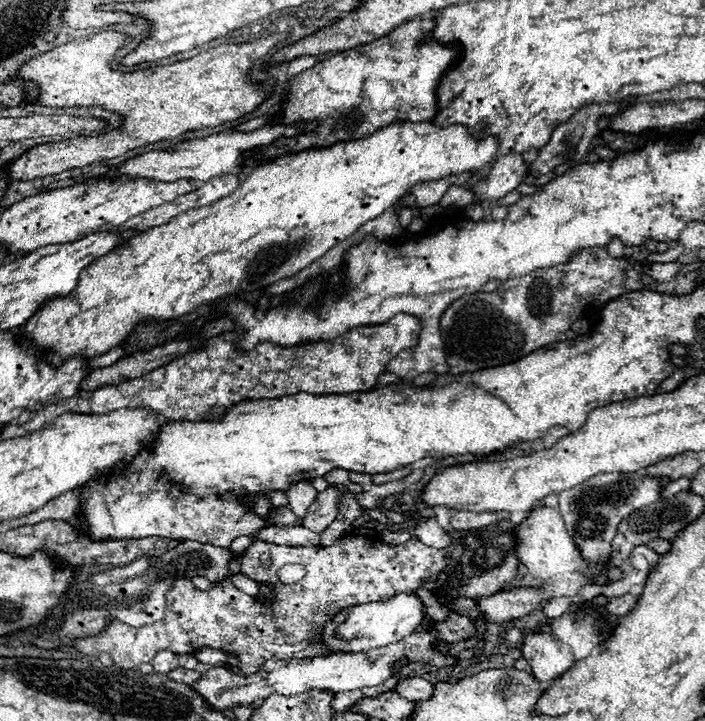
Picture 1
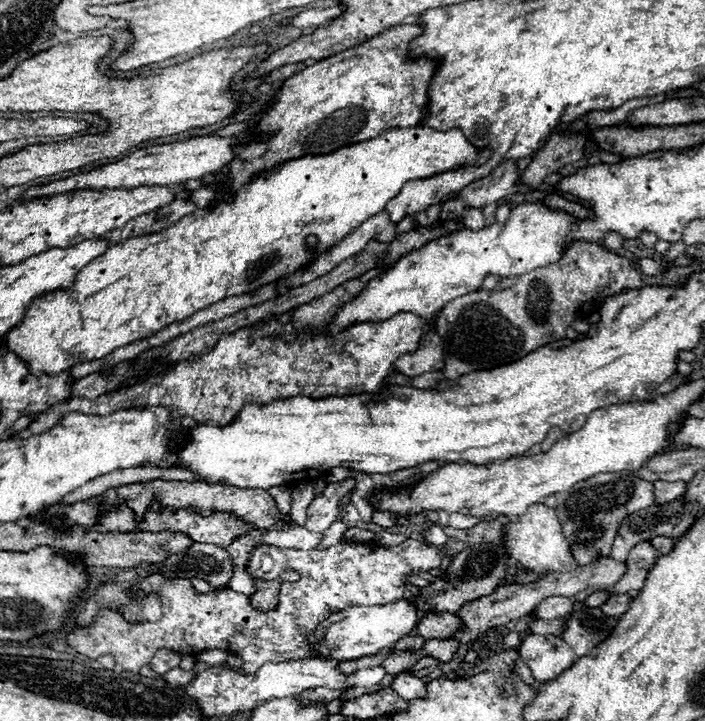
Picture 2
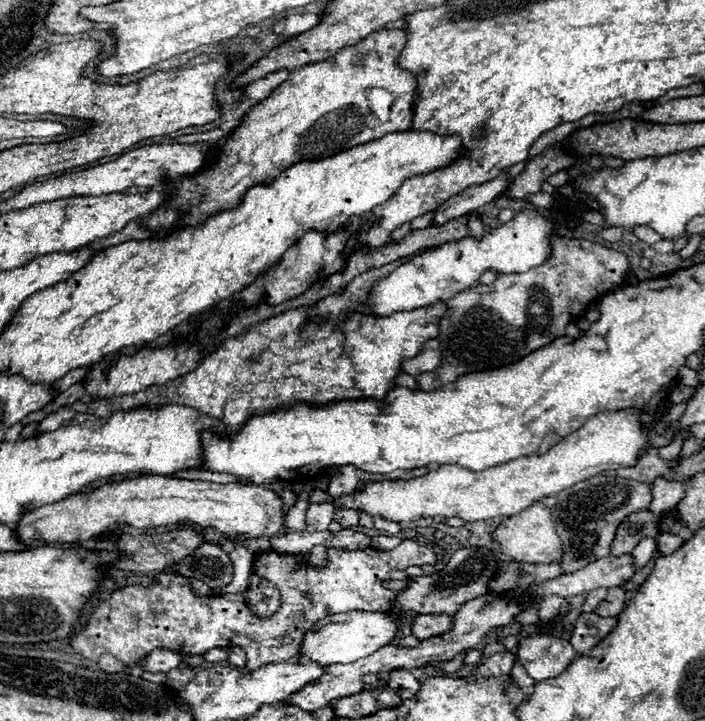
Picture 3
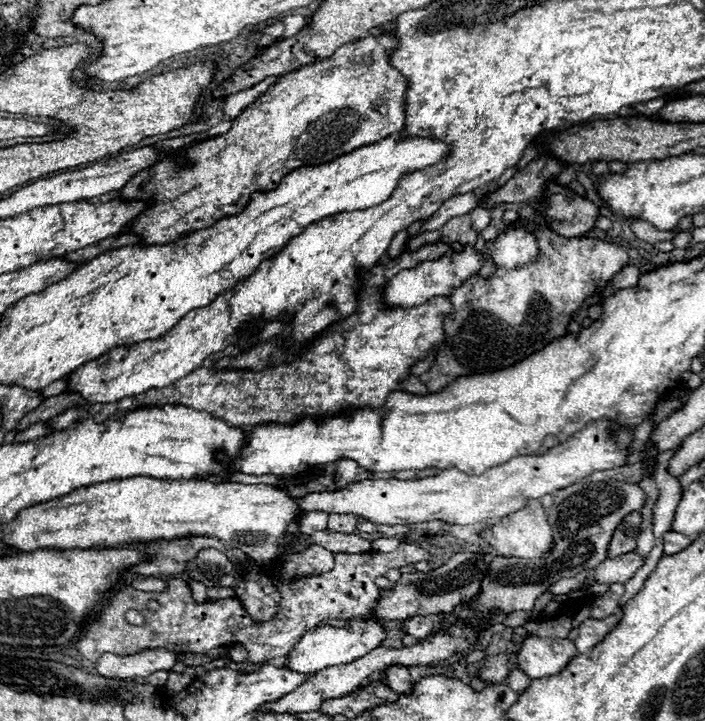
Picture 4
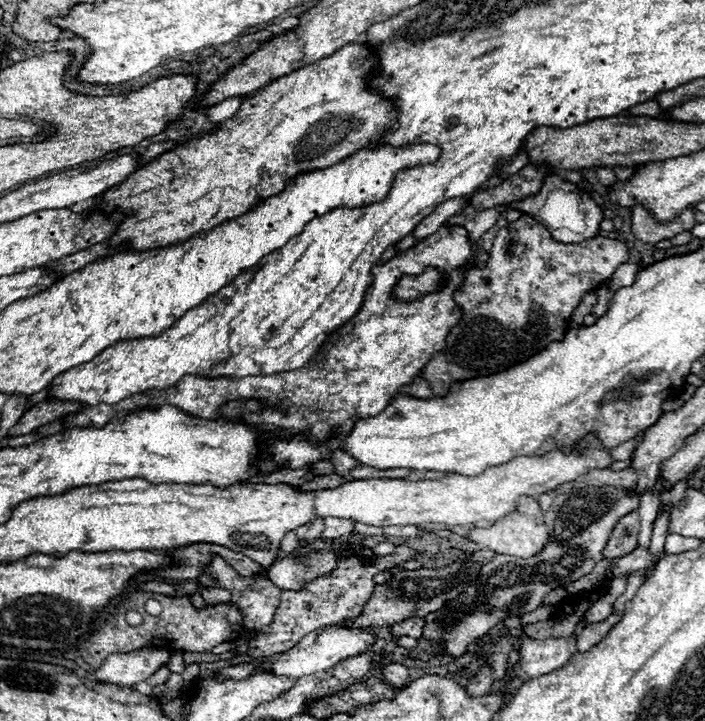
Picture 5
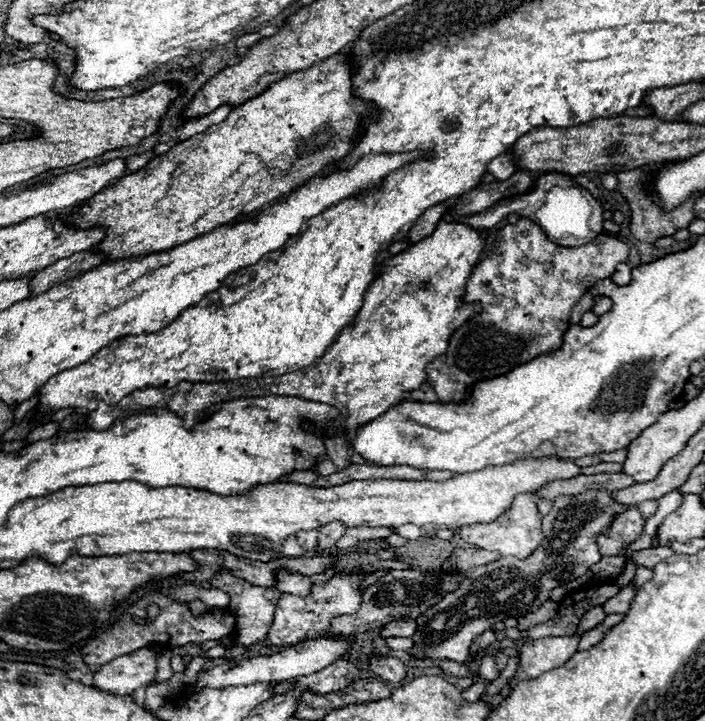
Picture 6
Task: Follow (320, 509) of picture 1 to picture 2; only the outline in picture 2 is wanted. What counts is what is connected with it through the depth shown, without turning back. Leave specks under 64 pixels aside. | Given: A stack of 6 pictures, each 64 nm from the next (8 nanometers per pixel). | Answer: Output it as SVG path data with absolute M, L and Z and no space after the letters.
M352 478L340 484L328 484L326 490L320 496L316 496L308 506L308 518L304 528L308 528L310 532L324 532L326 528L330 528L330 524L338 518L344 494L348 494L354 486L356 482Z

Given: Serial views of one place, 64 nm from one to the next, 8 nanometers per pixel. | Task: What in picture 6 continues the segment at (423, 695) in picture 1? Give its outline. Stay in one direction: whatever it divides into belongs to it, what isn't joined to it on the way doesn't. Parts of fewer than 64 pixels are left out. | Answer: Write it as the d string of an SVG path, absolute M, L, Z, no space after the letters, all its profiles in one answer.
M378 656L370 660L370 668L386 682L402 682L406 676L406 666L392 656Z

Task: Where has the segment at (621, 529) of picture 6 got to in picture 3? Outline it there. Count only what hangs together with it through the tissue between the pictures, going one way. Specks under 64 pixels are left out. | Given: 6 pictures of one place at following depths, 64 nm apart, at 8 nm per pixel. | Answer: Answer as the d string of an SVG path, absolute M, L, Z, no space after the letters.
M640 510L622 520L616 530L610 556L630 554L630 550L646 536L656 538L658 534L680 534L686 524L678 518L678 512L666 512L662 516L654 516L650 510Z

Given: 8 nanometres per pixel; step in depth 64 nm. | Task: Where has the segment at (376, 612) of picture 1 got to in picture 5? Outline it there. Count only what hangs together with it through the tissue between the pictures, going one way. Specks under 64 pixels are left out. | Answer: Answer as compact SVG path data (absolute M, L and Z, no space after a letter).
M332 624L324 626L322 632L310 632L306 634L292 650L284 652L278 662L270 664L270 670L280 674L280 676L290 676L290 678L300 678L306 674L322 672L346 658L354 658L358 654L364 654L370 650L370 646L376 642L376 634L372 630L358 630L358 628L346 628L342 624Z

